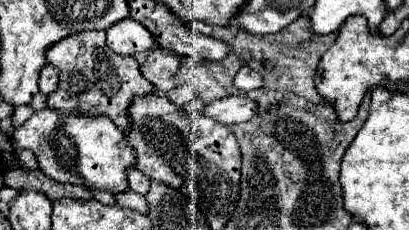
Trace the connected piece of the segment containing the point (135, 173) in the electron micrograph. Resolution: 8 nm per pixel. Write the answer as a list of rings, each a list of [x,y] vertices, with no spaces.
[[[132,167],[132,169],[128,169],[128,185],[130,185],[132,191],[136,191],[140,195],[146,195],[146,191],[150,187],[150,181],[148,181],[148,177],[144,177],[144,173],[140,173],[138,167]]]

